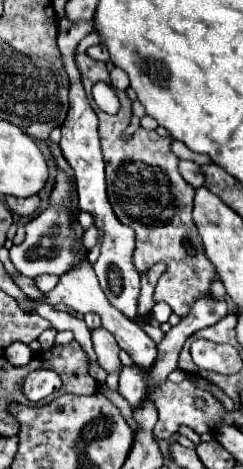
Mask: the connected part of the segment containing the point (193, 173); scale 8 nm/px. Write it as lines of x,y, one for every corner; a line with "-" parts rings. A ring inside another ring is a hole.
181,161
179,163
179,171
183,175
183,179
191,185
191,187
201,187
205,183
205,175
201,173
201,167
195,165
193,161

